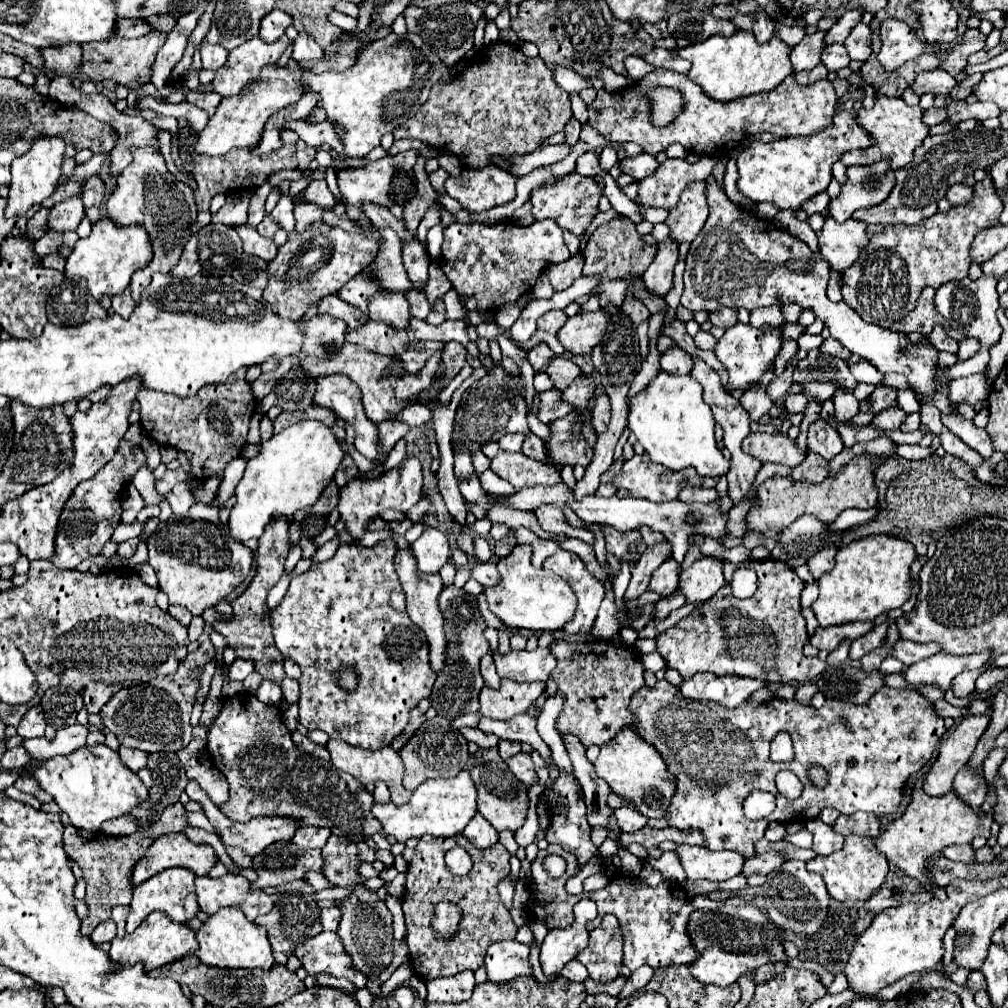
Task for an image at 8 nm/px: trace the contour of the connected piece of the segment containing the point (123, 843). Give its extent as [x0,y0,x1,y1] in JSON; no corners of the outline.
[62,803,188,935]

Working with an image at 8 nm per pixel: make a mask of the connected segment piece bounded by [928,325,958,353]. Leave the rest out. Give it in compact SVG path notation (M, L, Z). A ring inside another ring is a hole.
M942 325L934 327L934 331L930 333L928 339L936 347L936 351L948 351L948 353L956 353L958 351L958 343L946 335L946 331L944 331Z

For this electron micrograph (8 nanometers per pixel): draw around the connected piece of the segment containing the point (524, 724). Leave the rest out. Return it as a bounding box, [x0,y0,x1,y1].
[478,715,558,789]

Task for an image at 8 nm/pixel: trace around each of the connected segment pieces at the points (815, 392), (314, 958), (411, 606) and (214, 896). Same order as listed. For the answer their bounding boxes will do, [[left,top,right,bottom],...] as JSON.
[[792,349,858,403],[294,931,368,989],[396,547,448,673],[196,873,280,921]]

